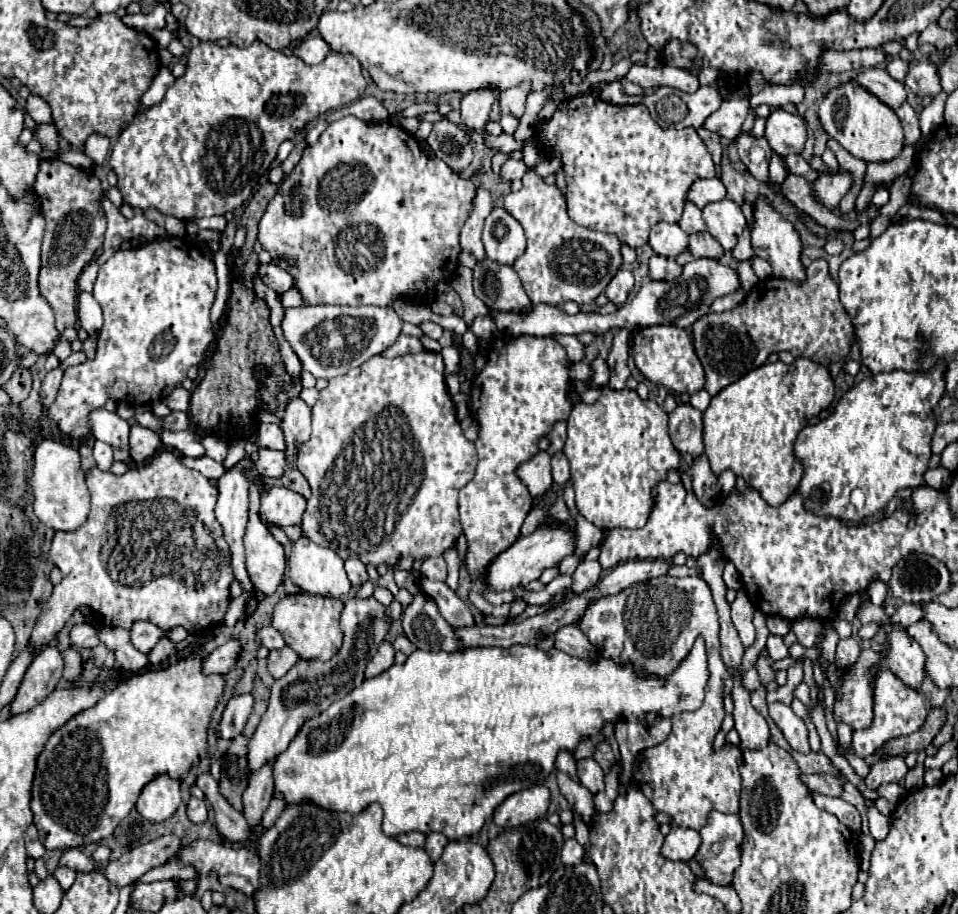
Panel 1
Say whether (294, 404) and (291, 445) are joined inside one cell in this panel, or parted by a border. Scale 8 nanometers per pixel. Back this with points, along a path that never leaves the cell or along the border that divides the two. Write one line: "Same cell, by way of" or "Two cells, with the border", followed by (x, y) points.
Same cell, by way of (289, 425)

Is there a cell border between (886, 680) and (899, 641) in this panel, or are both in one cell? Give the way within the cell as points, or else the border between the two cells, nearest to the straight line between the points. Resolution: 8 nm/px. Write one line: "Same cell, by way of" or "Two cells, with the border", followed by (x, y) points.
Two cells, with the border (885, 666), (904, 685), (916, 691), (921, 691)

